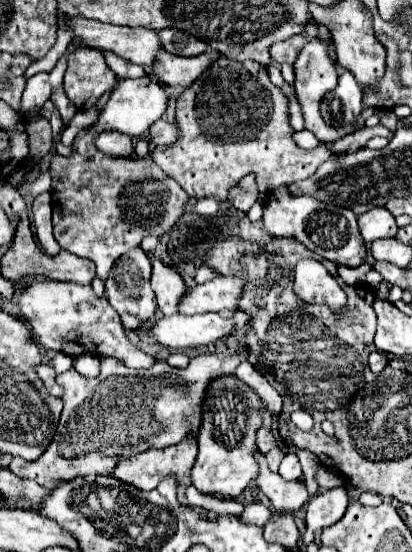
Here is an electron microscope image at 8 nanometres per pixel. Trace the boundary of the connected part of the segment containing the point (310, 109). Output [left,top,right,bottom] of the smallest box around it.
[294,24,376,142]

